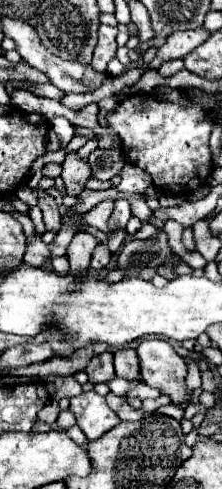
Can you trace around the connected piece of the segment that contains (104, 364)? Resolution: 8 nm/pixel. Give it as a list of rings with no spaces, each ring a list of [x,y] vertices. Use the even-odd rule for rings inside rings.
[[[102,353],[96,355],[90,365],[86,367],[88,373],[88,381],[90,383],[108,383],[116,377],[114,373],[114,361],[112,361],[112,353]]]

